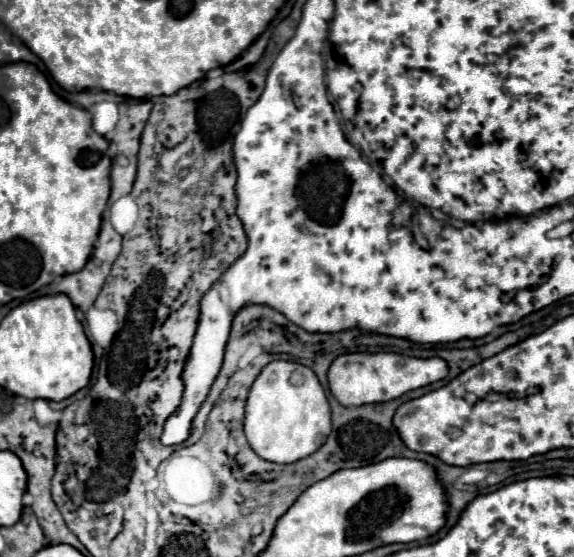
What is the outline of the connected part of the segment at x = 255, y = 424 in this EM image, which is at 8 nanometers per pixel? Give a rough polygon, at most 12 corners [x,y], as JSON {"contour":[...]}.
{"contour":[[272,360],[246,400],[244,432],[276,464],[332,430],[316,374]]}

